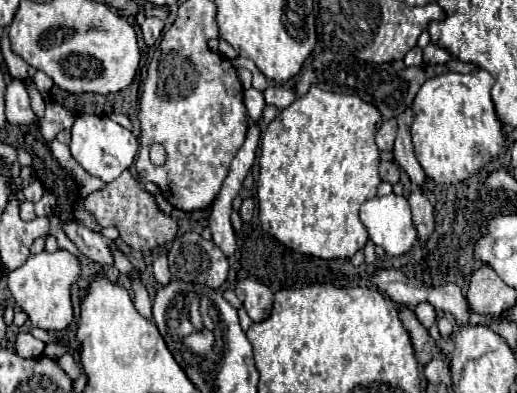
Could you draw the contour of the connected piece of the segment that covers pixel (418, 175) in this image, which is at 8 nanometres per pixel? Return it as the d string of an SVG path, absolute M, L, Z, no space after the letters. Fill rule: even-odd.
M407 108L397 118L399 132L397 132L397 138L395 138L395 150L393 150L393 154L395 154L395 160L399 162L399 166L409 174L411 182L417 184L417 186L425 186L427 176L425 176L421 164L417 162L417 158L413 154L413 144L411 144L411 134L409 134L411 122L413 122L413 112L411 112L411 108Z

